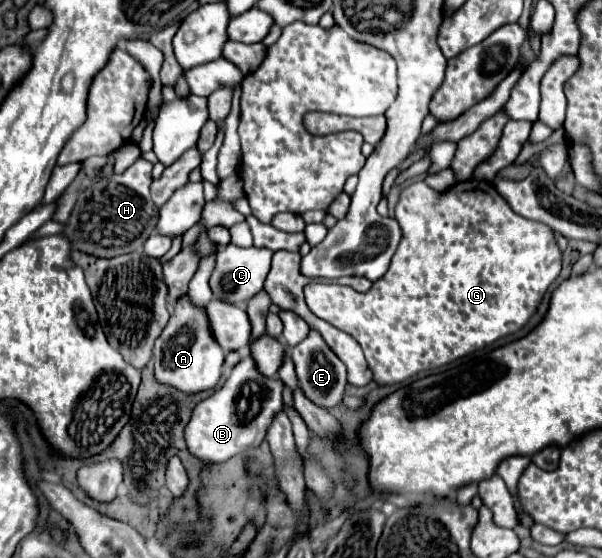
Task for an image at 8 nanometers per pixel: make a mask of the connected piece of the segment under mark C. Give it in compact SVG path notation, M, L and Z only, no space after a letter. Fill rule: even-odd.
M233 243L225 245L225 249L223 251L219 249L219 253L217 253L217 265L215 265L215 271L209 279L211 291L221 301L245 305L255 293L259 293L263 289L265 277L267 277L269 267L271 267L271 257L273 257L273 251L269 251L269 249L237 247Z

